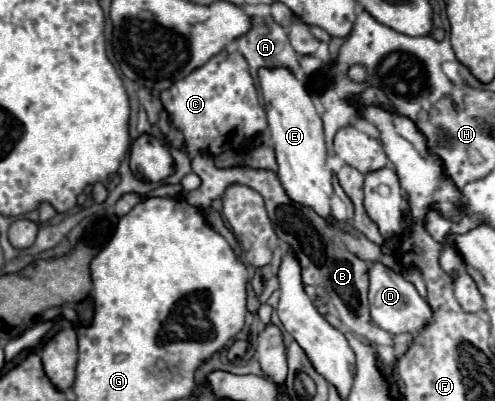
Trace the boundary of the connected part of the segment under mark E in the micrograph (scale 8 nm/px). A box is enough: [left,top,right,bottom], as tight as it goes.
[260,68,332,222]

